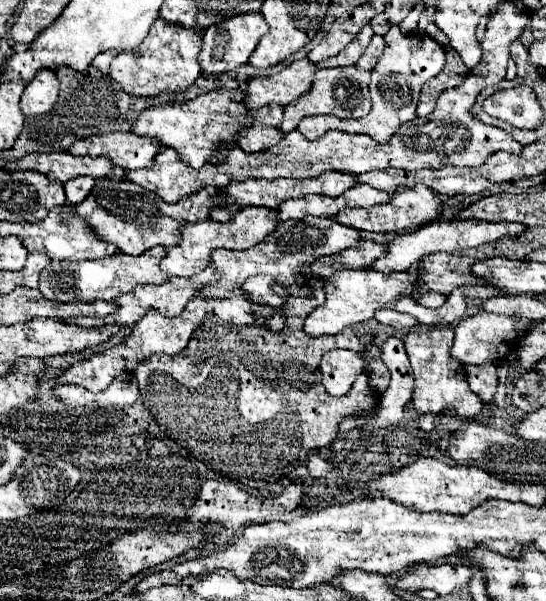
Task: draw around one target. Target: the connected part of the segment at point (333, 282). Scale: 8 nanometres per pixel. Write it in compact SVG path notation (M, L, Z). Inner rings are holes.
M342 269L326 279L326 287L330 287L330 291L326 293L326 303L308 315L306 325L304 325L304 331L312 337L336 335L344 327L370 321L378 309L386 307L386 303L402 295L402 273L386 275L386 273L372 271L372 269L364 269L364 271Z

